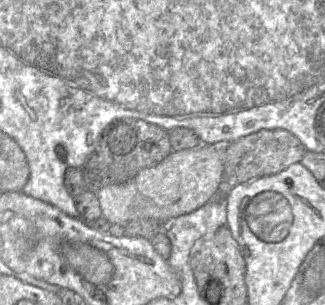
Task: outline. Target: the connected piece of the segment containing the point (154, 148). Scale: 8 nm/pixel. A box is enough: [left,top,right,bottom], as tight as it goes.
[82,118,172,193]

